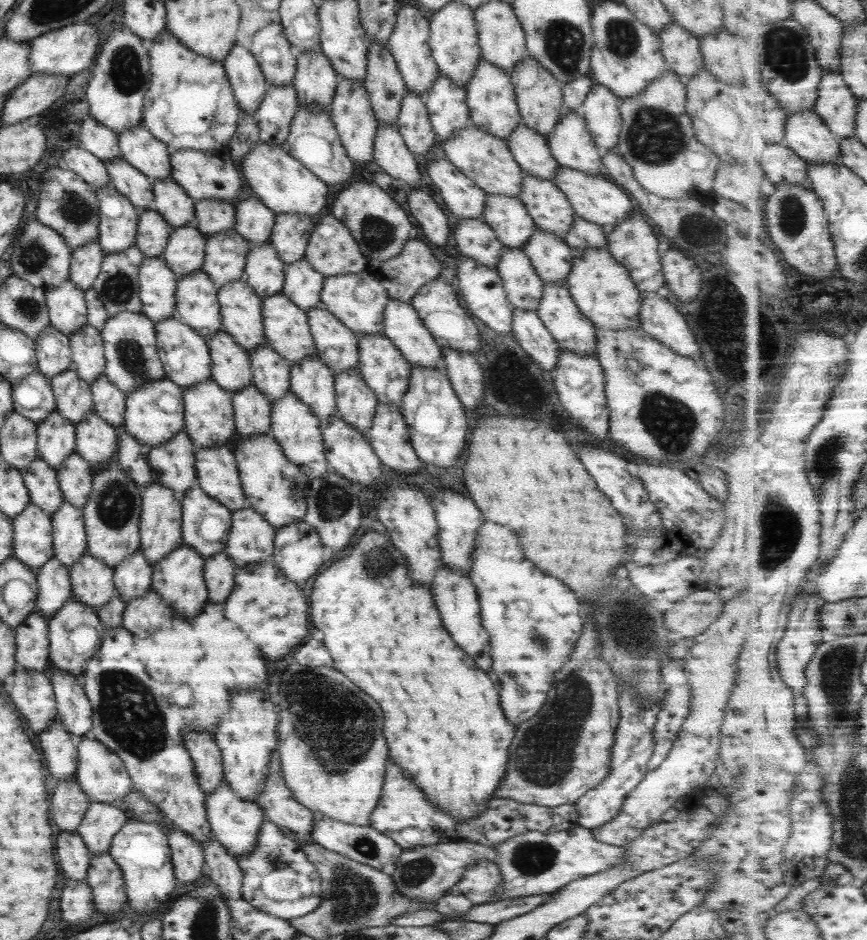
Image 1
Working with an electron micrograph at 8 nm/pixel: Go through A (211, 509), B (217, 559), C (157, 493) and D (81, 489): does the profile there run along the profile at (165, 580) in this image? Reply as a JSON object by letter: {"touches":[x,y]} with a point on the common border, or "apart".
{"A":{"touches":[193,549]},"B":{"touches":[203,579]},"C":{"touches":[167,554]},"D":"apart"}

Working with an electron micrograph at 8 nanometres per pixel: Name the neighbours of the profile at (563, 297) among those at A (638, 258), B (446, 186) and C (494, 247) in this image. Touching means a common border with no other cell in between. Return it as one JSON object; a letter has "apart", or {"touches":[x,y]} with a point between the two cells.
{"A":"apart","B":"apart","C":"apart"}

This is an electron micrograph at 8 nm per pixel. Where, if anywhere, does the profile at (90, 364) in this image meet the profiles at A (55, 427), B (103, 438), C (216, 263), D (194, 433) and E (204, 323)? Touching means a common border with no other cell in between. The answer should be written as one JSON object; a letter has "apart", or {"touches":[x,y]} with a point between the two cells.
{"A":"apart","B":"apart","C":"apart","D":"apart","E":"apart"}

